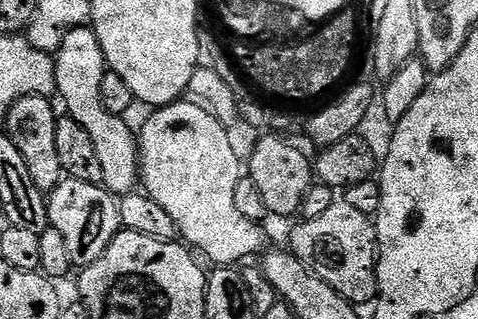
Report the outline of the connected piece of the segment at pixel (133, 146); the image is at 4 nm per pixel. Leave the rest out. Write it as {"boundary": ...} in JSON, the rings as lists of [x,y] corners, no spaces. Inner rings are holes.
{"boundary":[[[92,27],[72,29],[65,36],[53,57],[55,67],[56,96],[65,100],[64,112],[75,118],[91,135],[101,163],[101,181],[106,189],[114,195],[134,192],[139,185],[141,172],[141,150],[139,137],[124,116],[107,111],[103,107],[101,88],[103,75],[107,71],[105,56],[99,47],[99,39]]]}

